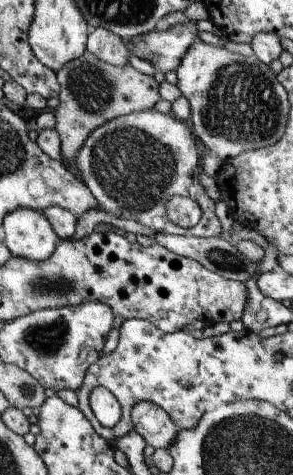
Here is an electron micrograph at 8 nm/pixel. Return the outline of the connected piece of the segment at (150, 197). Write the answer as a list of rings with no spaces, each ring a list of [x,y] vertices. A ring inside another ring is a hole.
[[[155,108],[133,112],[105,122],[94,129],[78,151],[76,165],[72,169],[76,170],[79,177],[97,198],[100,209],[113,213],[119,219],[133,219],[137,223],[153,228],[157,233],[197,236],[198,238],[217,237],[221,235],[223,229],[217,213],[214,213],[216,201],[209,197],[199,182],[199,174],[203,171],[200,166],[201,156],[196,138],[194,131],[172,113],[163,114],[156,111]],[[173,196],[193,198],[201,206],[202,216],[196,226],[180,228],[168,218],[166,203]]]

